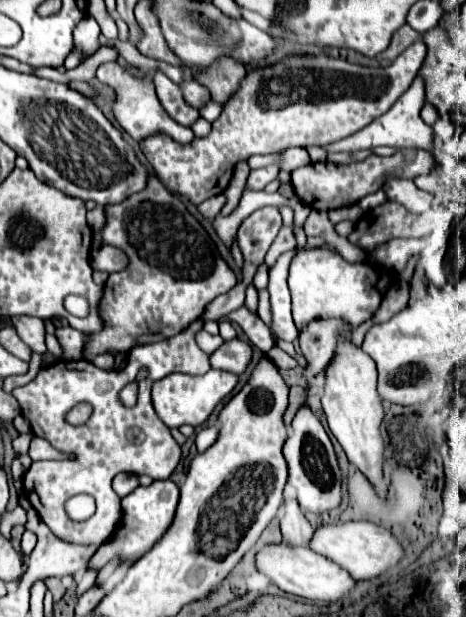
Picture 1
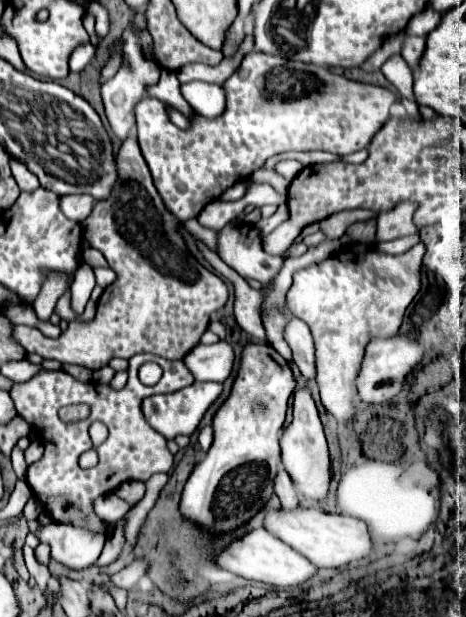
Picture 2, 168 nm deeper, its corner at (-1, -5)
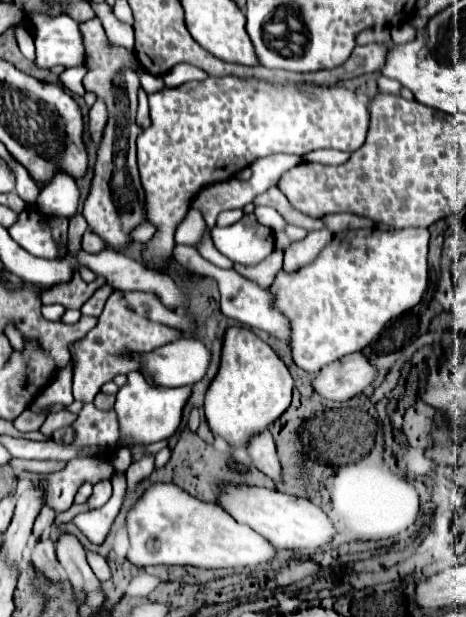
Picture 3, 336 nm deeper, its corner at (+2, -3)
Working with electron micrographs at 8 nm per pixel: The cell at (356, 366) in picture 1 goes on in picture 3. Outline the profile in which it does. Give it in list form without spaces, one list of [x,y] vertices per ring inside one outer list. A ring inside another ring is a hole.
[[[358,228],[344,230],[332,236],[328,248],[316,256],[312,264],[298,268],[296,272],[280,270],[274,284],[268,288],[276,296],[276,308],[288,316],[292,336],[290,350],[294,364],[306,372],[318,372],[328,362],[338,360],[350,352],[360,352],[364,346],[372,344],[382,328],[396,316],[414,308],[428,284],[428,230],[424,228]]]

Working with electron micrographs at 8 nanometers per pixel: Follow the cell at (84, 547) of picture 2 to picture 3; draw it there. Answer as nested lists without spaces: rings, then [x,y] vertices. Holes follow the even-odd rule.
[[[114,474],[112,476],[112,484],[114,484],[114,494],[108,500],[106,506],[94,510],[94,512],[86,512],[86,514],[78,514],[74,518],[74,524],[88,536],[88,540],[92,540],[94,544],[102,544],[120,506],[122,506],[122,498],[124,498],[124,490],[126,490],[126,476],[124,474]]]

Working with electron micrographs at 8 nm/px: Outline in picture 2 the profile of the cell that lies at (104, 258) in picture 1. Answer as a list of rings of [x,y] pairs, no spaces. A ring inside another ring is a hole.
[[[95,268],[95,278],[97,278],[97,284],[101,286],[101,288],[105,288],[105,286],[109,286],[109,284],[113,284],[115,282],[115,278],[117,278],[117,274],[113,272],[113,268]]]

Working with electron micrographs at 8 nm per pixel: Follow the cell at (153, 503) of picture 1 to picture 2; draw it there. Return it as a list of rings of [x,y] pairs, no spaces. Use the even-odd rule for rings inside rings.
[[[113,492],[95,500],[95,513],[110,523],[122,518],[129,508],[131,508],[131,504],[127,504]]]

